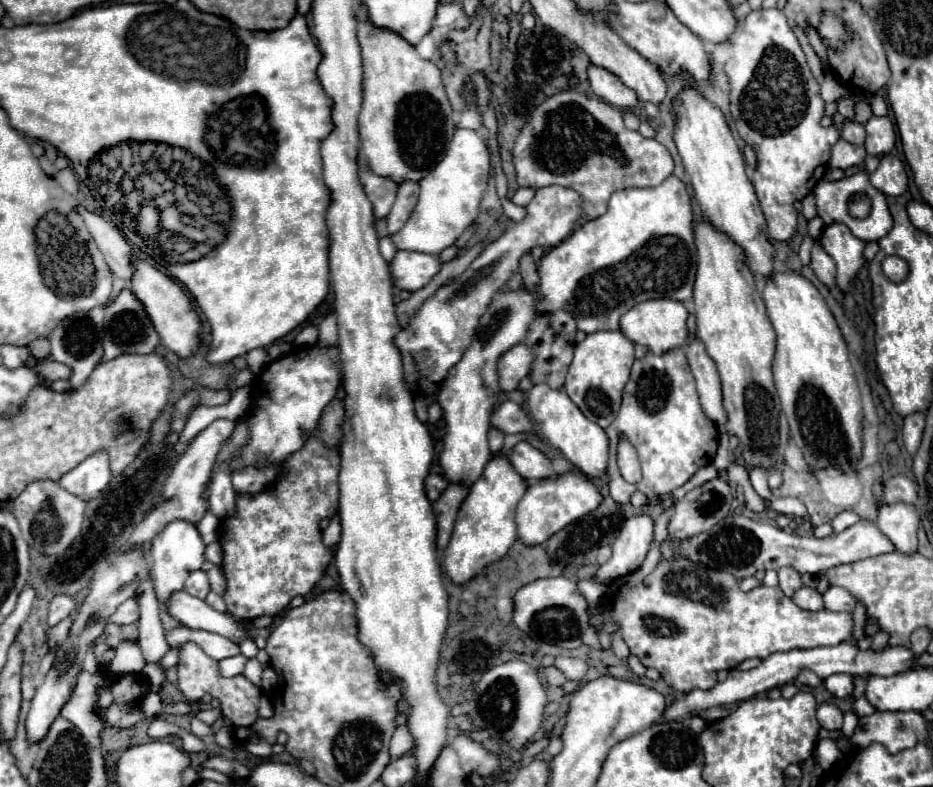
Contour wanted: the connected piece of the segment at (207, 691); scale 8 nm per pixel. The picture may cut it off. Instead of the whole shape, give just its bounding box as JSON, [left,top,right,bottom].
[178,642,260,726]

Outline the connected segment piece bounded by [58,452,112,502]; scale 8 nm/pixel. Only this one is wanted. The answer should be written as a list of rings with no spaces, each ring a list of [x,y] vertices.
[[[96,452],[90,458],[86,458],[82,464],[78,464],[74,470],[70,470],[58,482],[70,494],[90,502],[100,496],[100,492],[108,486],[110,478],[112,476],[108,466],[108,456],[104,452]]]

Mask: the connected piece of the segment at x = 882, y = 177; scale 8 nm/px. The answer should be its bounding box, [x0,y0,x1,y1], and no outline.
[870,154,908,196]

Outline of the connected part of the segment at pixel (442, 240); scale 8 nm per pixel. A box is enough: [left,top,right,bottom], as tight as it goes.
[392,128,490,254]

